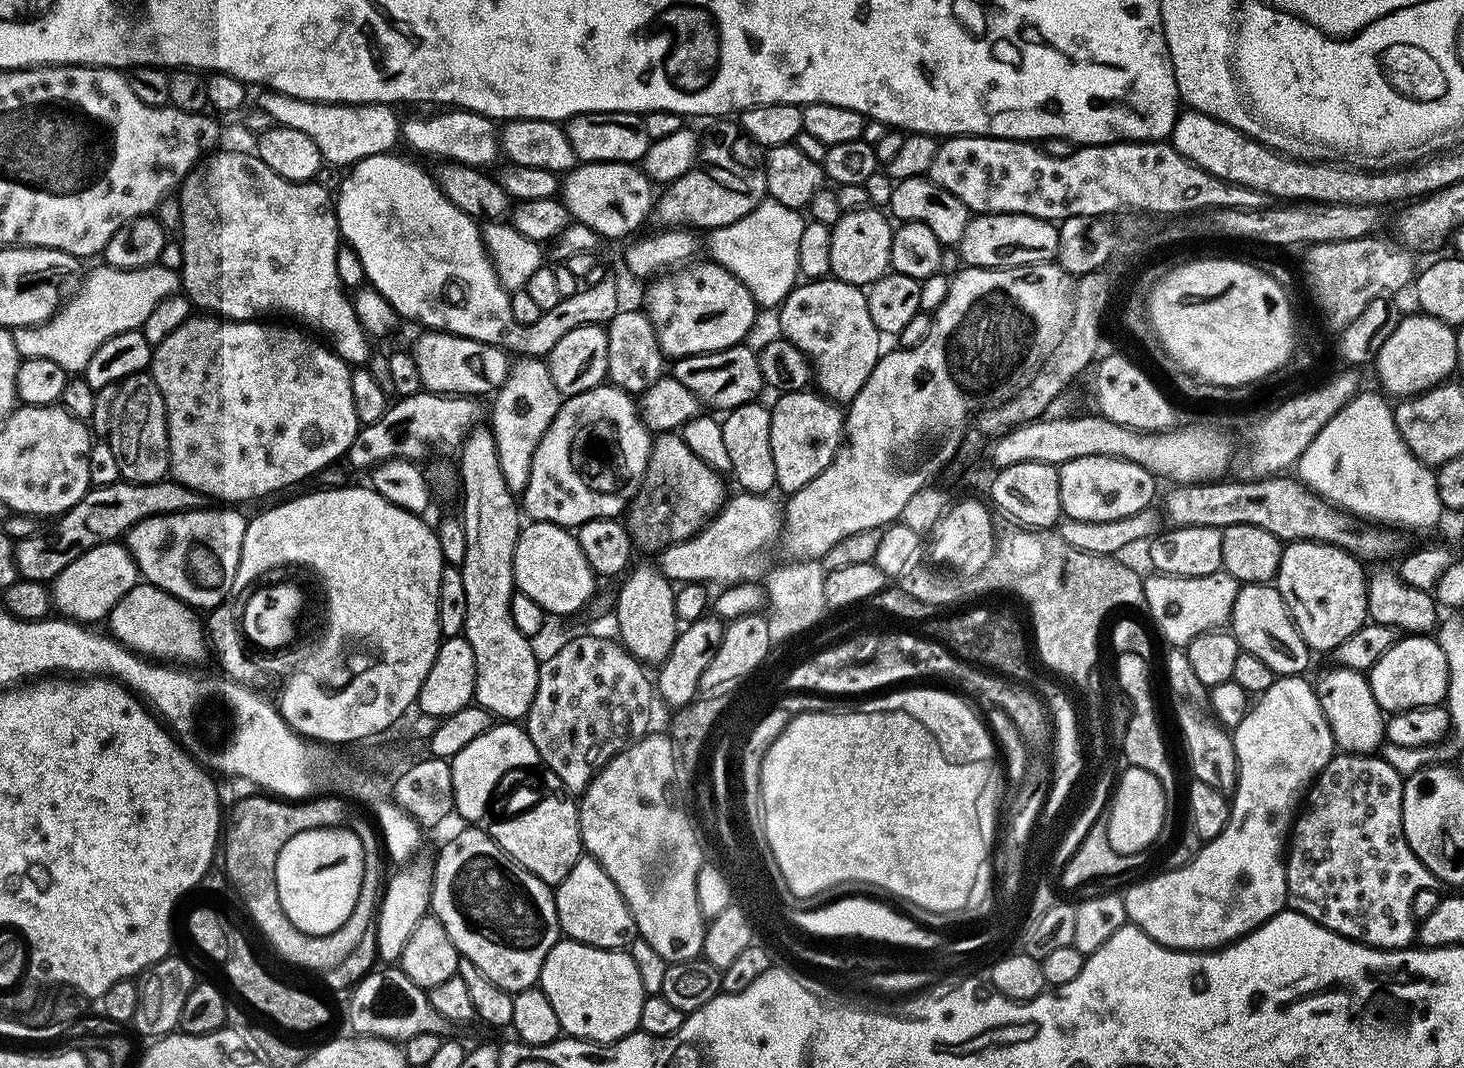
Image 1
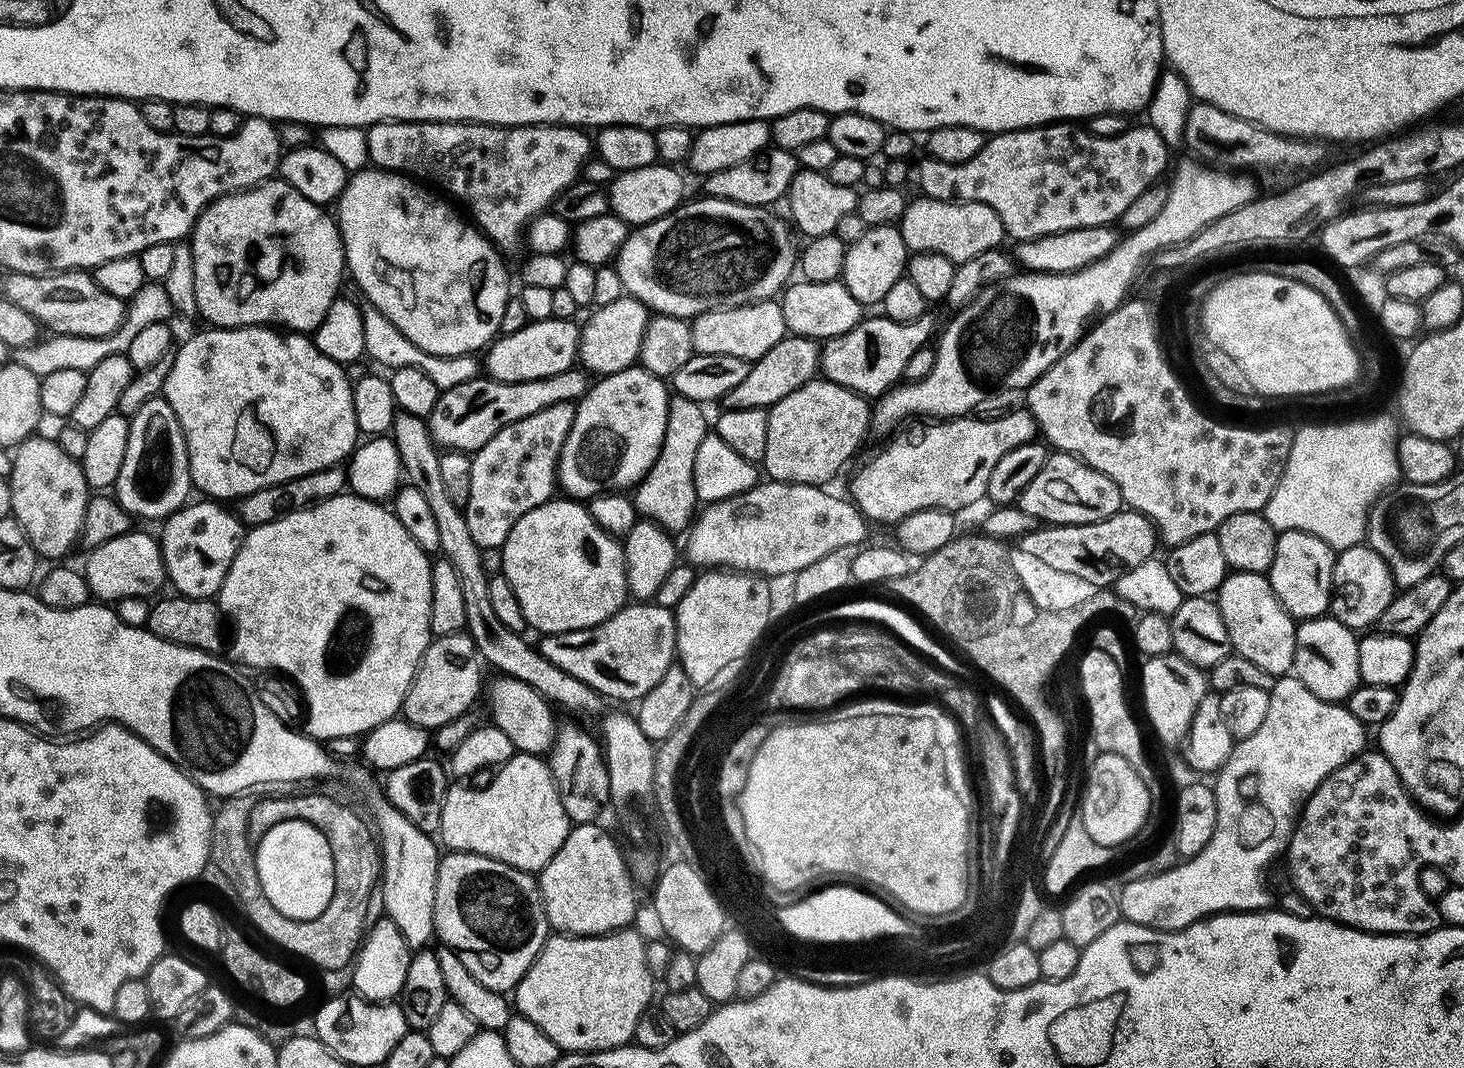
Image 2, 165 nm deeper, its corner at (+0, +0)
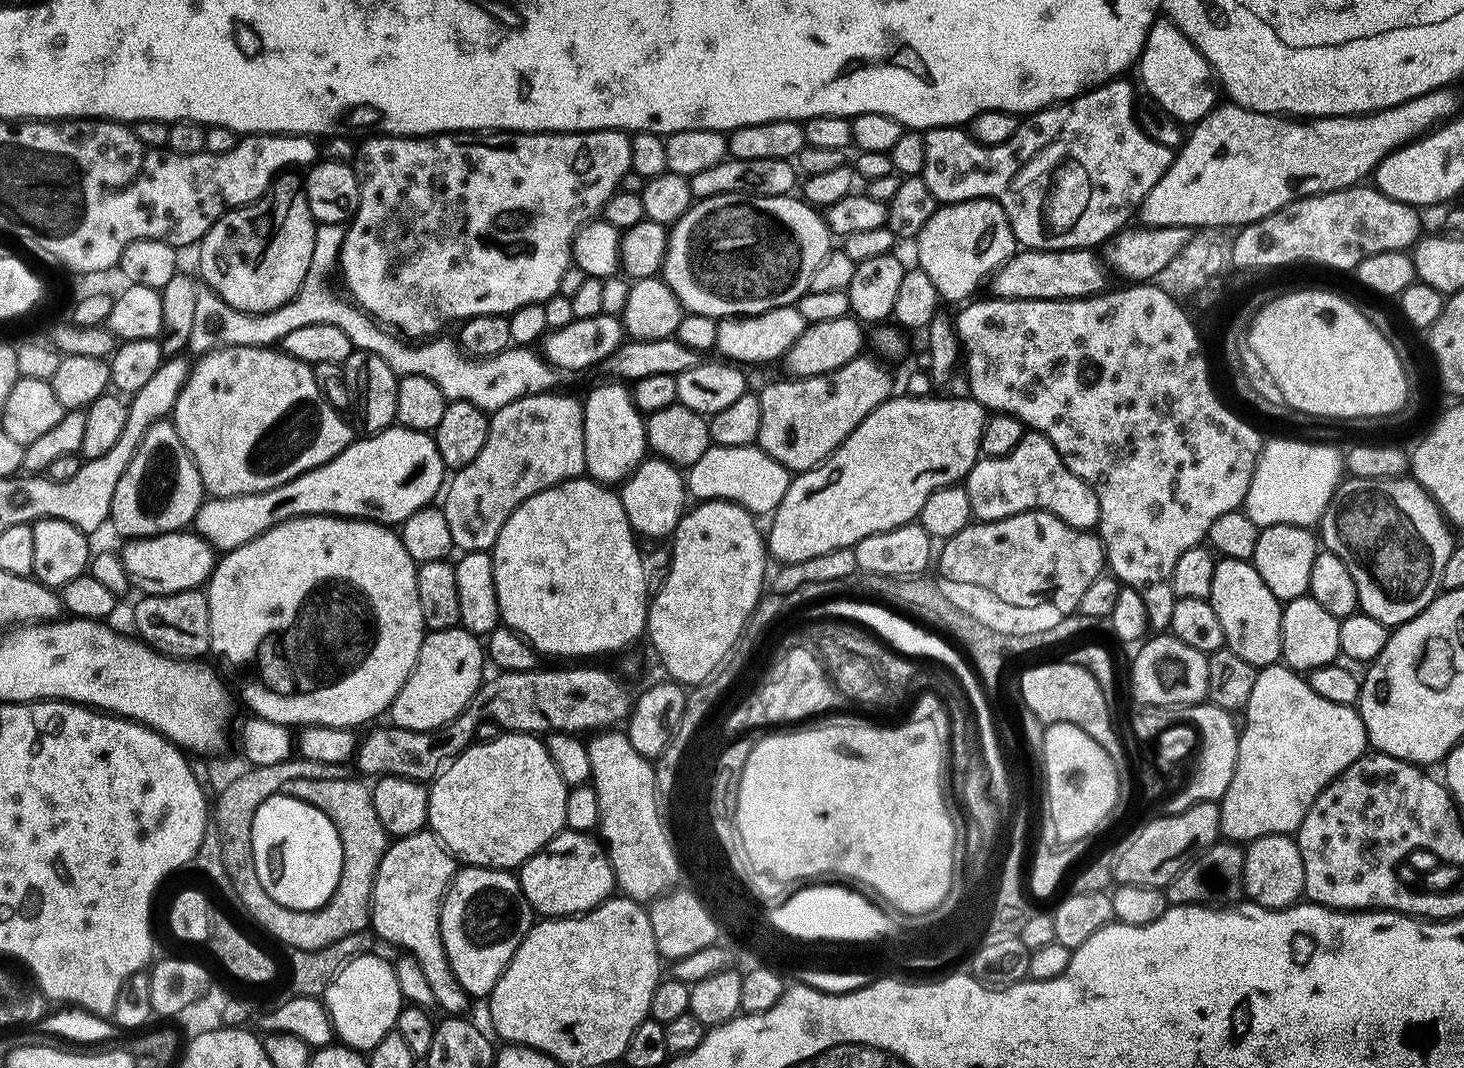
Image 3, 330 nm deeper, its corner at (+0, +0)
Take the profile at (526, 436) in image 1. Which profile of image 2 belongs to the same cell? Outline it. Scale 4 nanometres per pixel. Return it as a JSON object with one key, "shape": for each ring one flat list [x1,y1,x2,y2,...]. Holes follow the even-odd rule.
{"shape":[[569,405,550,406,550,410,534,414,534,418,506,426,494,442,472,456,474,487,470,489,466,515,471,537,485,553,499,553,514,526,530,510,538,510,557,495,560,448,572,429,572,417]]}

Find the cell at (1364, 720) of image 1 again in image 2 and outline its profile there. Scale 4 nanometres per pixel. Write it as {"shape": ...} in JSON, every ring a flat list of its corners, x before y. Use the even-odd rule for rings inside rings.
{"shape":[[1331,618,1303,621,1296,630,1296,666,1294,669,1295,679,1310,690,1322,702,1327,704,1343,705,1362,686,1360,678,1360,642,1361,637,1351,628,1342,626,1342,622]]}

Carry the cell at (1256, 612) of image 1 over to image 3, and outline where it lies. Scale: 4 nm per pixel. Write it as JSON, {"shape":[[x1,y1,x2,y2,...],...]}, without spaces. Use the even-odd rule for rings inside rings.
{"shape":[[1221,559,1216,566,1210,602,1214,606,1214,614,1218,614,1222,622,1224,642,1231,652,1250,662,1250,666,1257,670,1281,663,1284,655,1282,618,1285,605,1270,594,1270,586,1262,582,1262,574,1258,574,1255,563]]}

